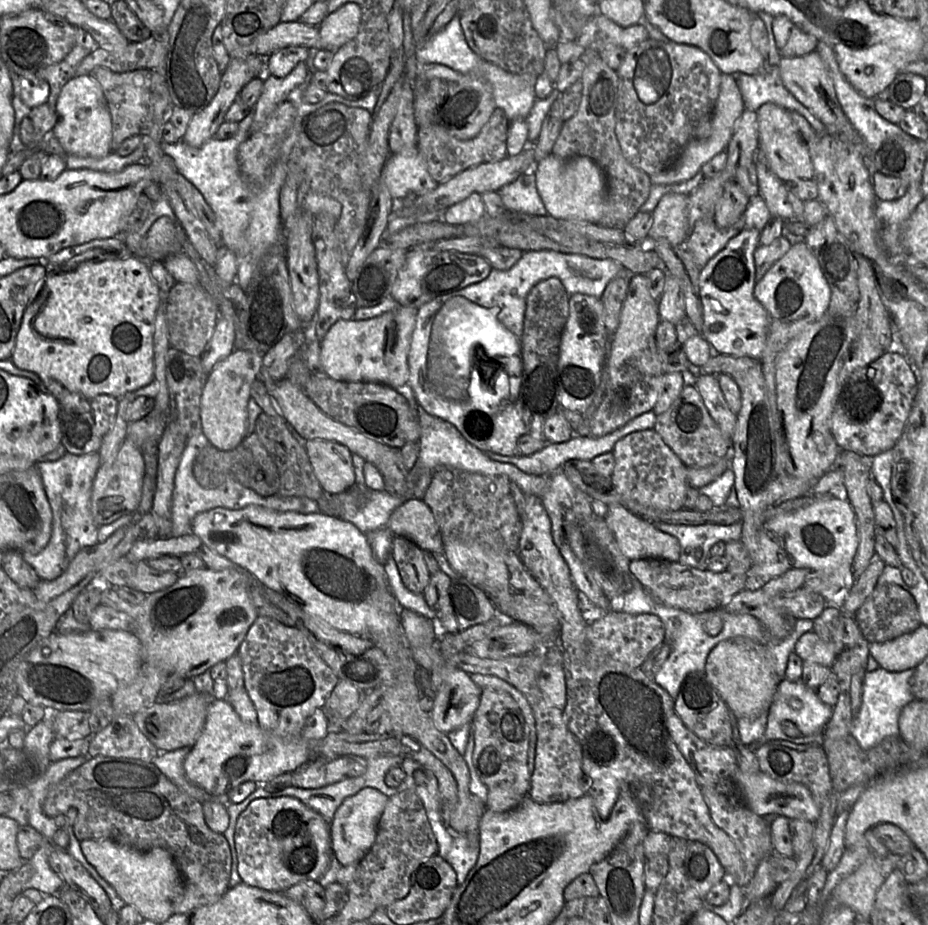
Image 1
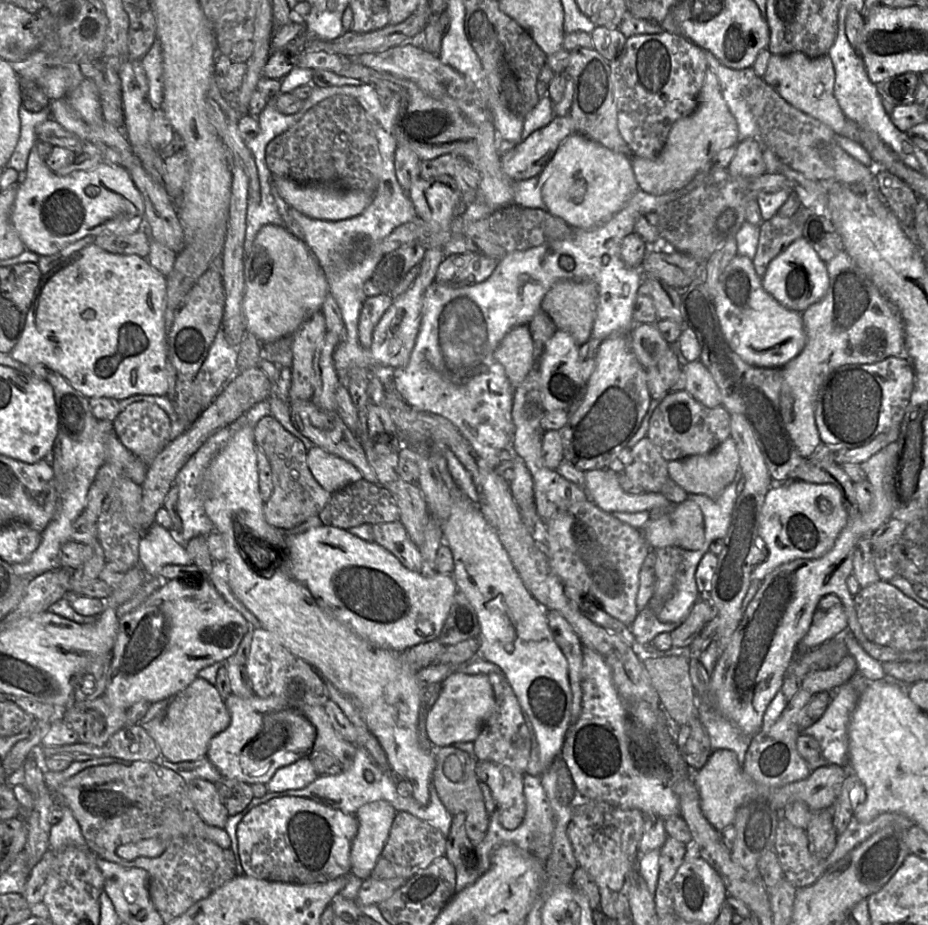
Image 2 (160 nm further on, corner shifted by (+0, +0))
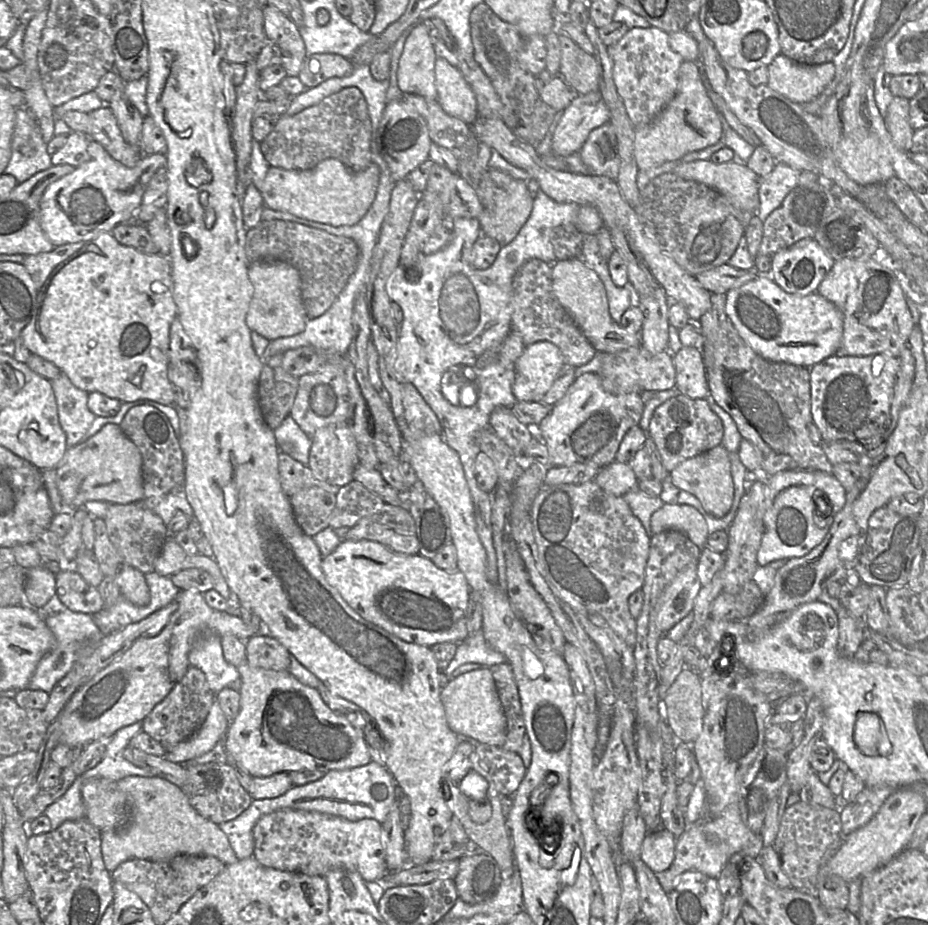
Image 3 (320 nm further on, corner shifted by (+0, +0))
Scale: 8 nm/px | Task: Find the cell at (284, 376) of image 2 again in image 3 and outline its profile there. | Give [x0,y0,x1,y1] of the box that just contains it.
[273,415,312,465]

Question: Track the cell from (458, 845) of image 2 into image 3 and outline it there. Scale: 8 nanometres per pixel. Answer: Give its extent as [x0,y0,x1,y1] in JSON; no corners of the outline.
[454,854,502,904]

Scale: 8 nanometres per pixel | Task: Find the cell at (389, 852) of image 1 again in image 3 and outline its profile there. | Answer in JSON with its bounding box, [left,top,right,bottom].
[432,817,469,860]

